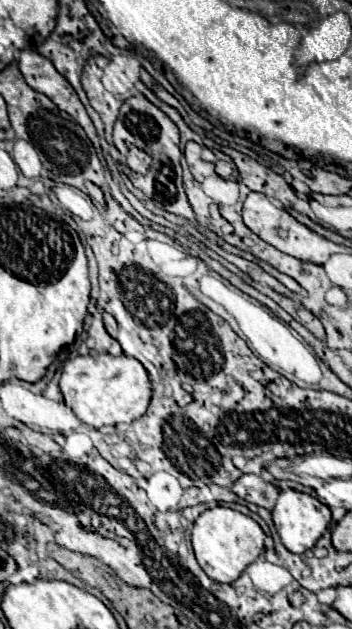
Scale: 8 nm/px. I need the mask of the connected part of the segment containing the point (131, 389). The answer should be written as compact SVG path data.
M108 352L104 354L86 354L86 356L76 356L68 360L62 368L62 378L60 378L60 390L64 394L66 404L74 410L74 414L88 426L100 428L100 426L114 426L118 422L134 422L138 420L150 402L150 378L146 368L130 358L130 356L112 356Z

